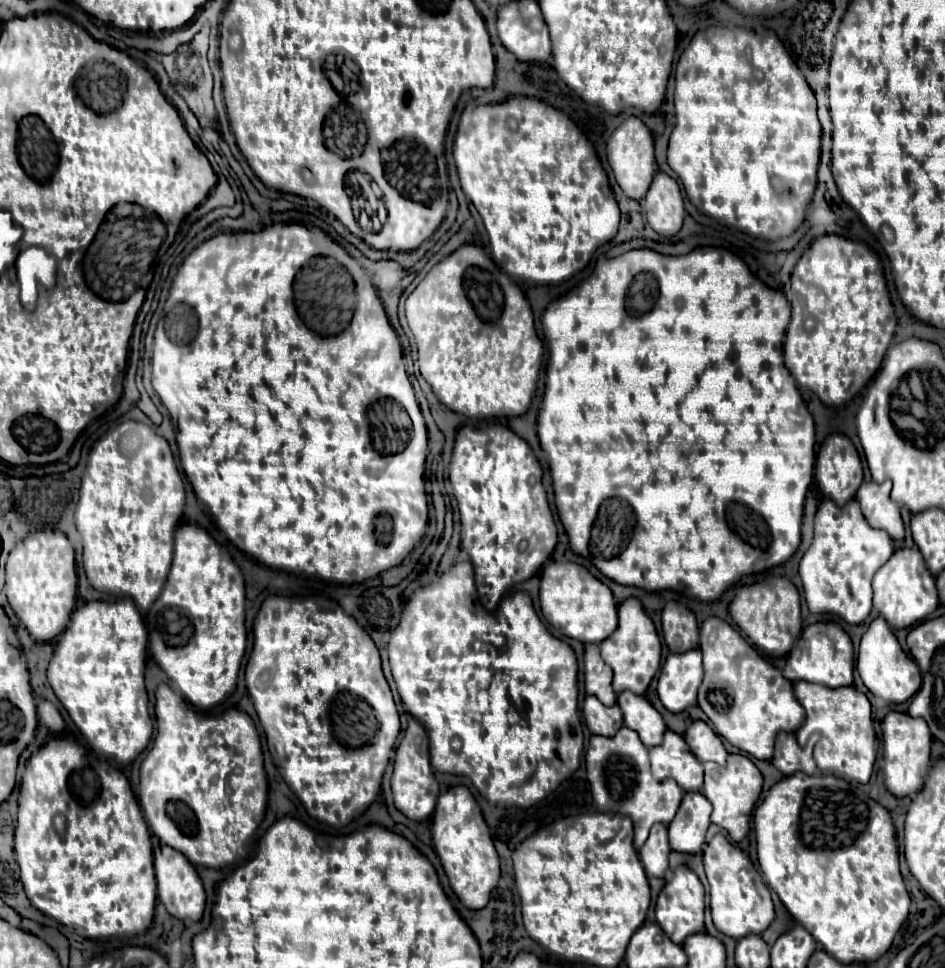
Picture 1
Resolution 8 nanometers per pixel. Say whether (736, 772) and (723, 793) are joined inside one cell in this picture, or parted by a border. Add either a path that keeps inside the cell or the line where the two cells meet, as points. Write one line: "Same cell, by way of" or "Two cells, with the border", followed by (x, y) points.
Same cell, by way of (724, 780)

